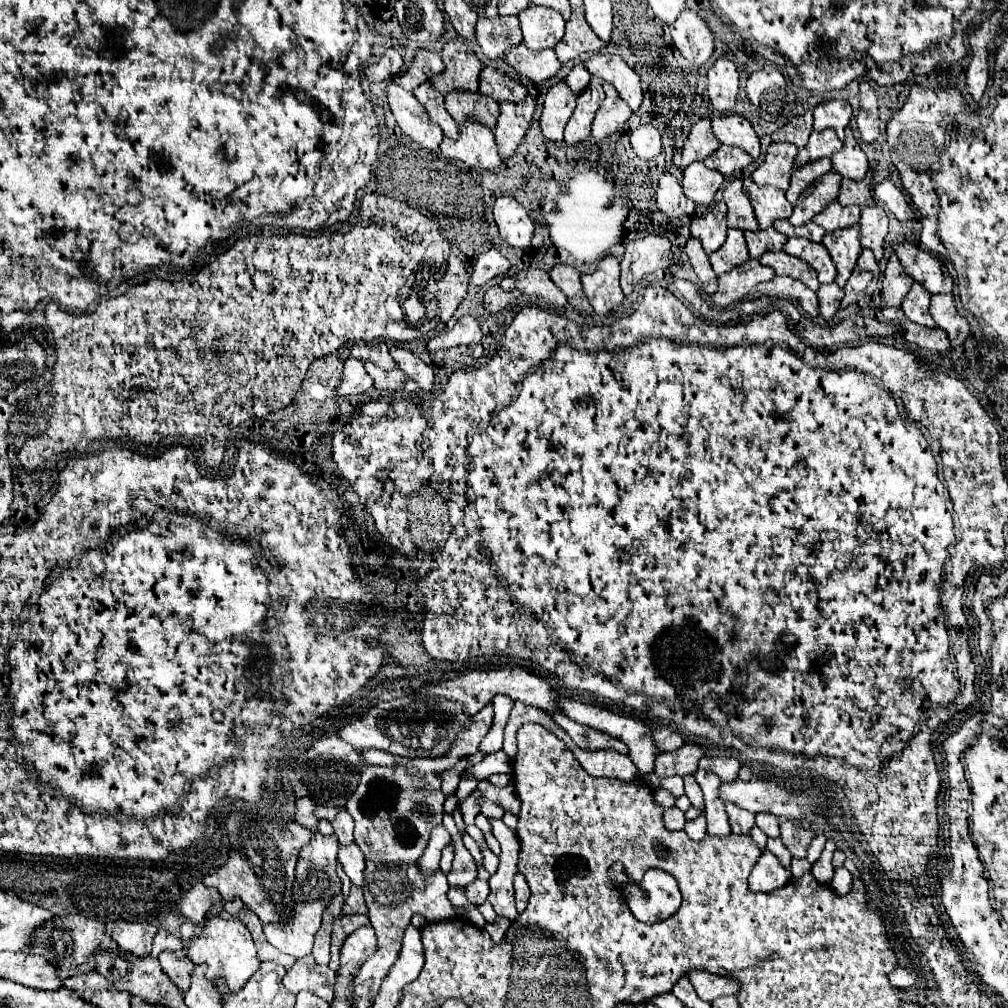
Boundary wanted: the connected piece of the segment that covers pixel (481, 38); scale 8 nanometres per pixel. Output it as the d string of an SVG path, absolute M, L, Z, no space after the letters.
M517 17L479 19L475 35L477 43L483 49L483 55L489 59L503 57L509 51L509 47L515 47L523 41Z

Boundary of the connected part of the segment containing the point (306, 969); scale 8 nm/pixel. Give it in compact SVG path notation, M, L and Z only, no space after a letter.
M311 955L297 959L293 967L283 977L283 985L291 993L299 993L303 989L315 993L325 1001L333 1001L333 983L337 973L331 971L327 965L317 965Z

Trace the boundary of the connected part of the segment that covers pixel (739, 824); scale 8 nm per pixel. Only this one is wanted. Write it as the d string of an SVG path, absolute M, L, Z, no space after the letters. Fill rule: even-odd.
M725 803L727 807L727 817L731 821L731 829L737 835L747 835L751 831L751 827L755 825L755 815L751 815L749 811L735 807L733 803Z

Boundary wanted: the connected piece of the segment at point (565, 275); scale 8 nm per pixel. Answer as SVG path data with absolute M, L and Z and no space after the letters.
M557 263L551 271L549 271L551 281L567 295L567 301L579 311L579 313L593 313L593 307L589 303L589 299L585 297L583 289L581 289L581 275L577 269Z

